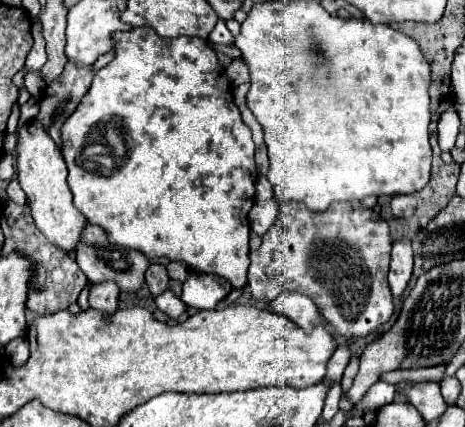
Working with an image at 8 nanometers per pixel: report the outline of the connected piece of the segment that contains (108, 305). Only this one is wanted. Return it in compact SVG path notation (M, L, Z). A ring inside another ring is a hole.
M106 281L102 285L92 285L90 289L92 309L112 315L118 311L118 301L120 301L120 291L118 291L118 285L114 285L112 281Z

